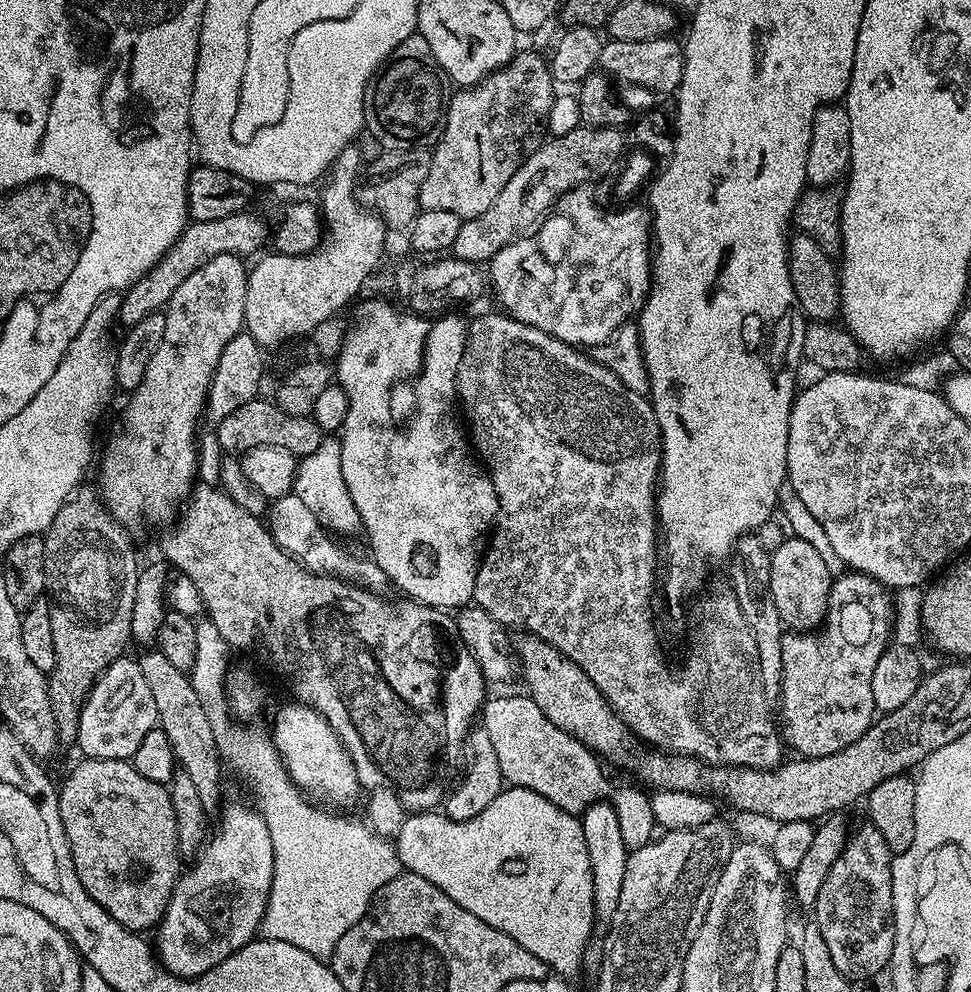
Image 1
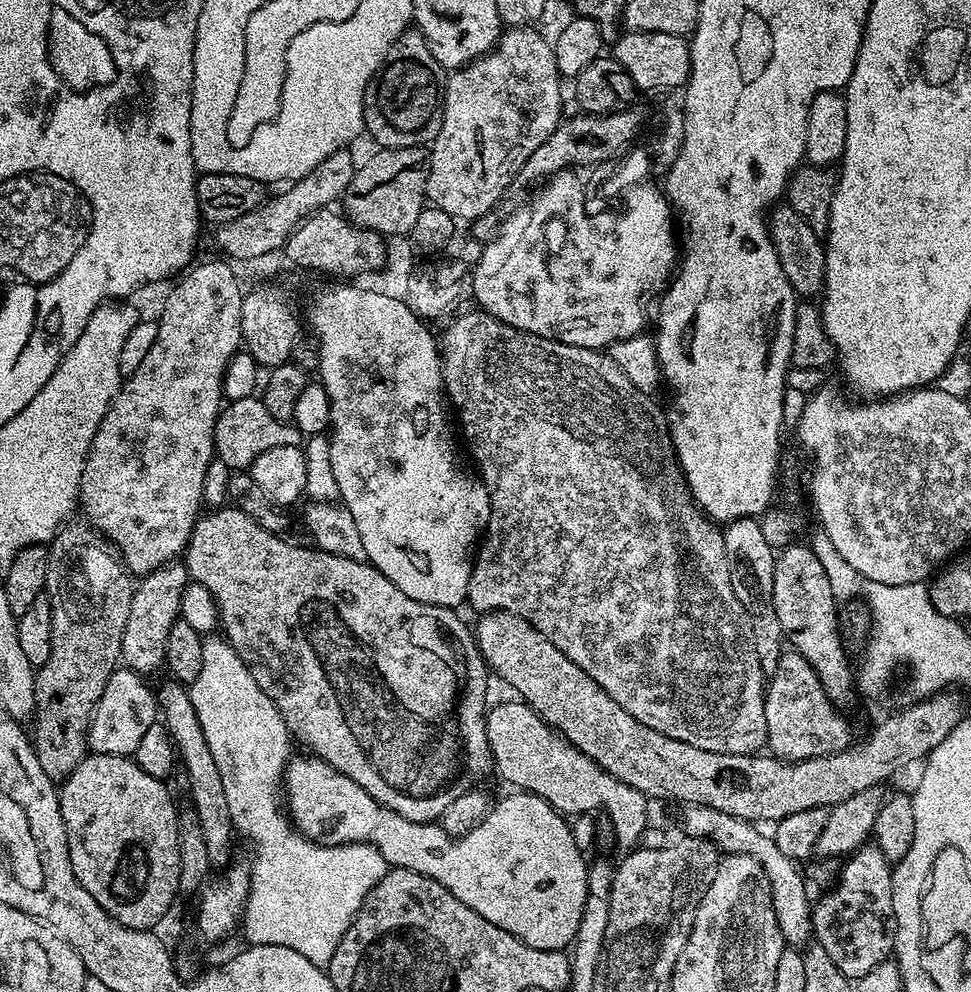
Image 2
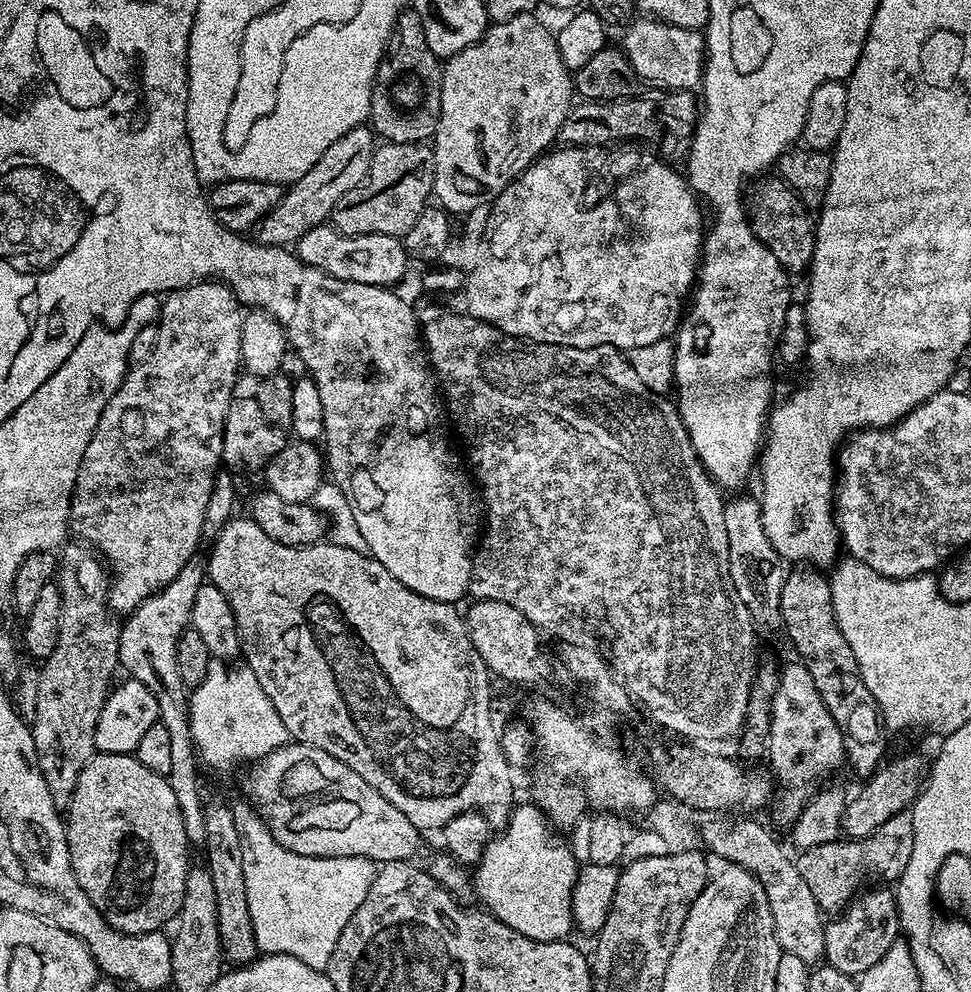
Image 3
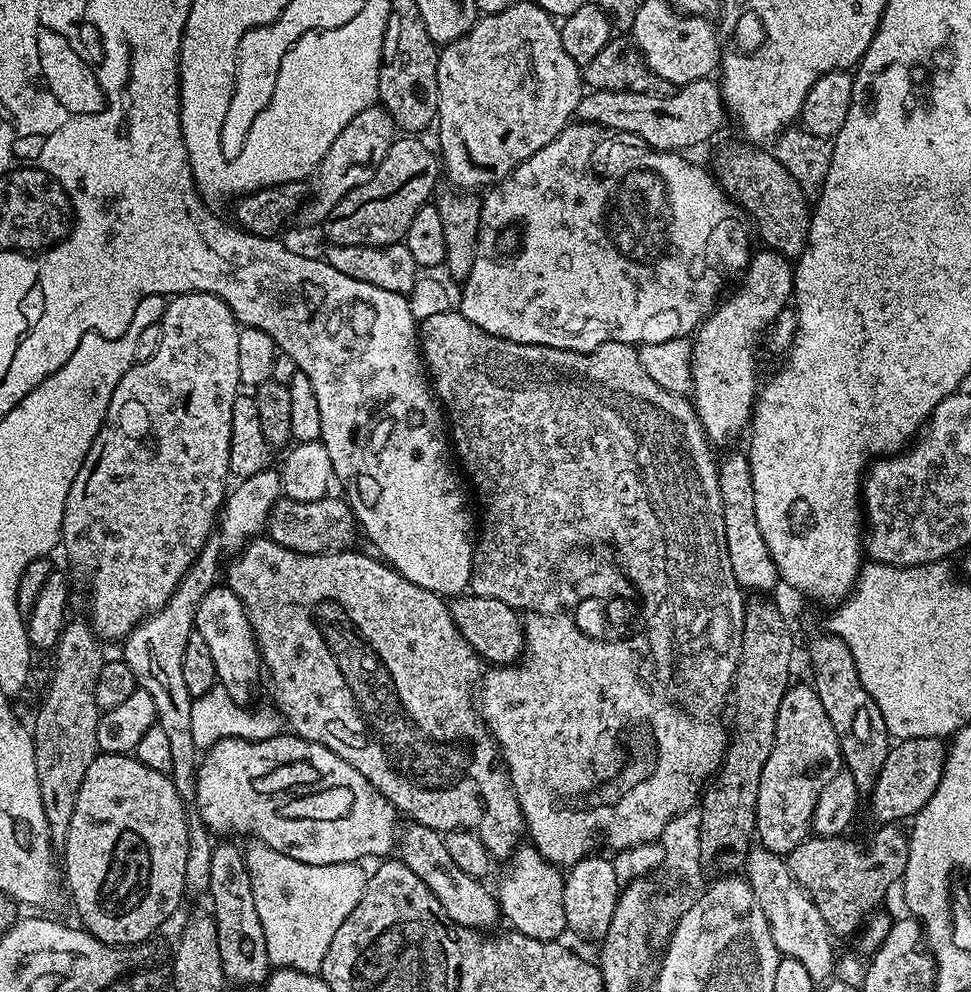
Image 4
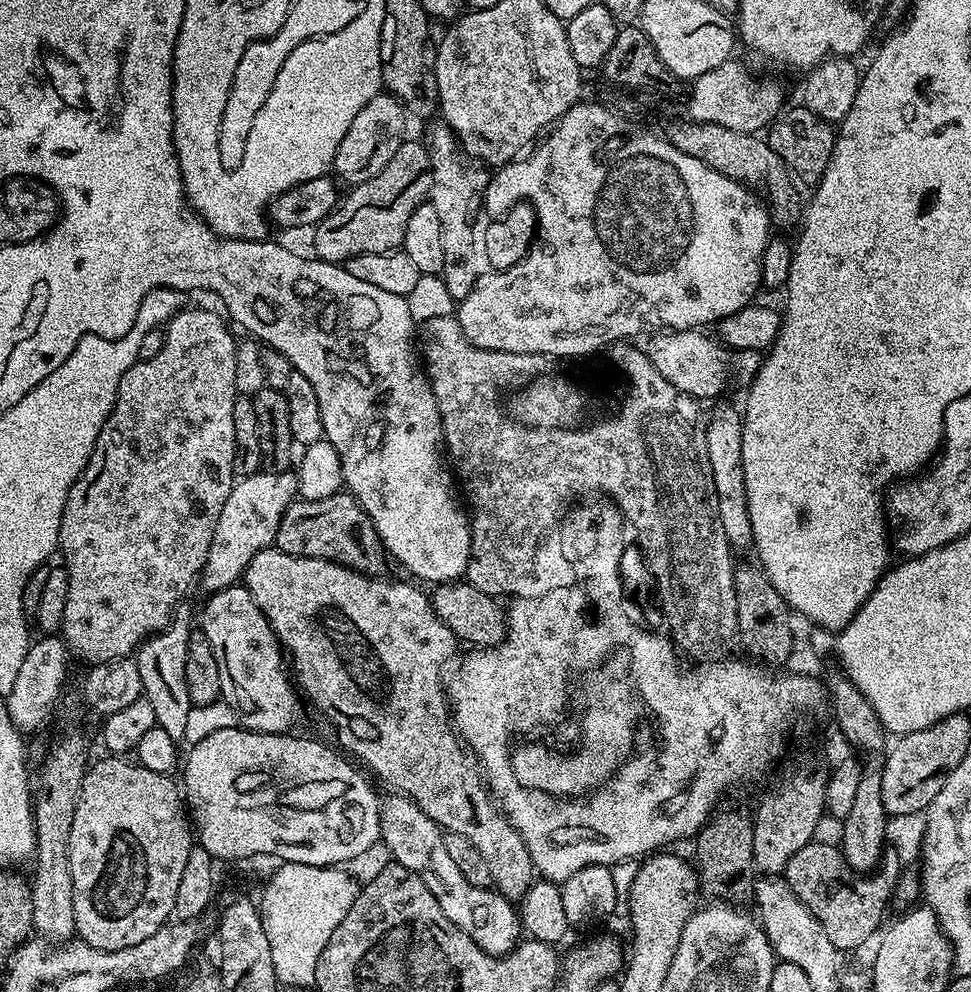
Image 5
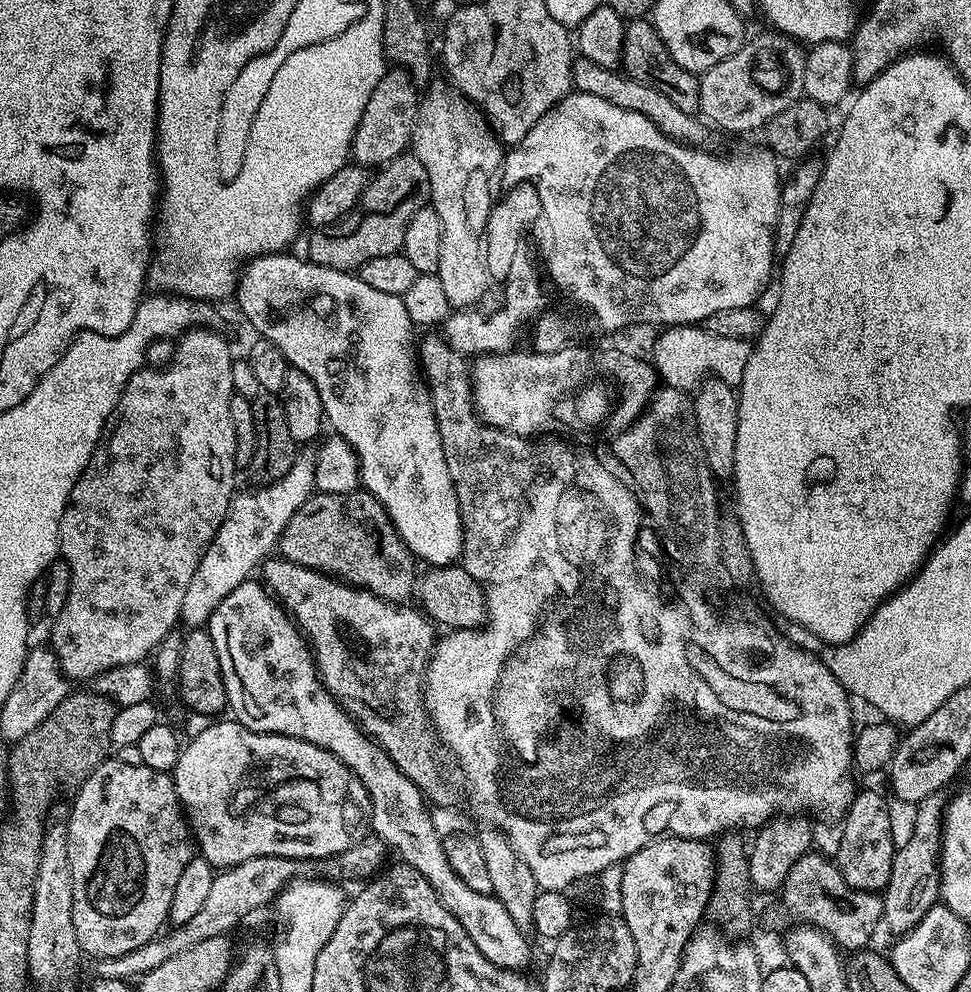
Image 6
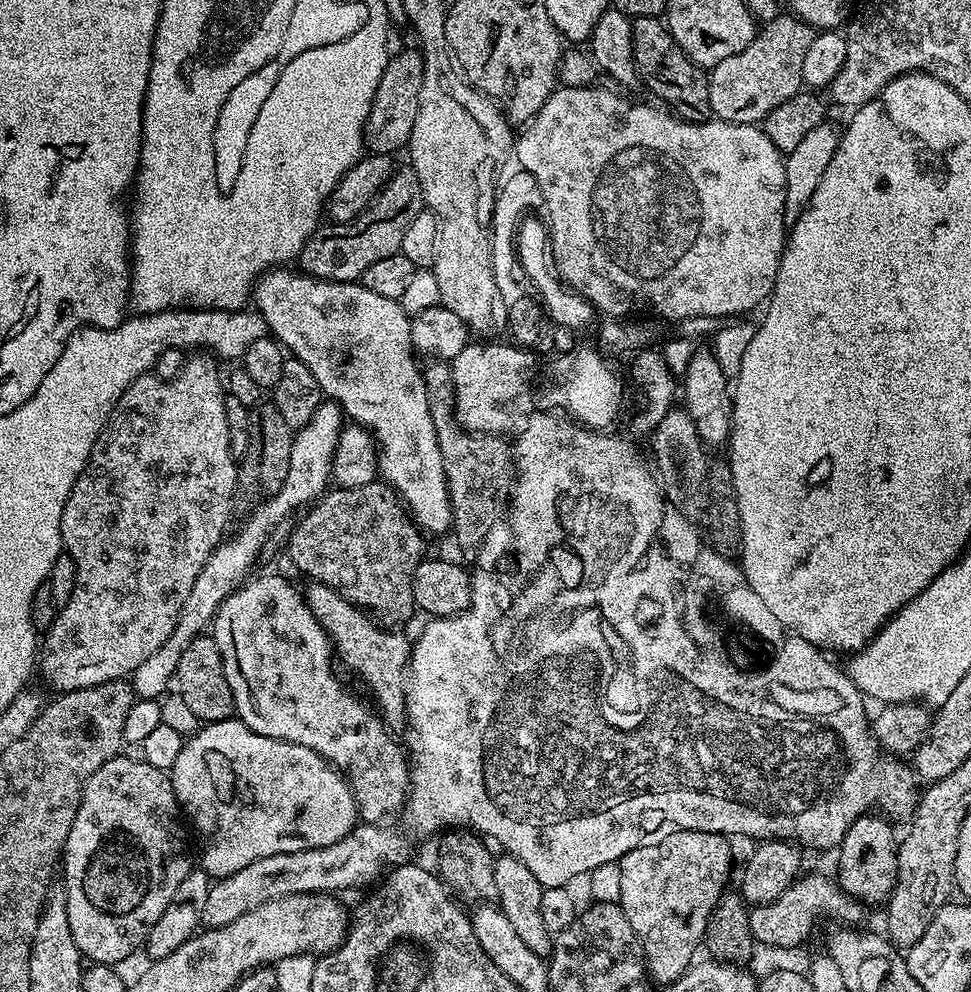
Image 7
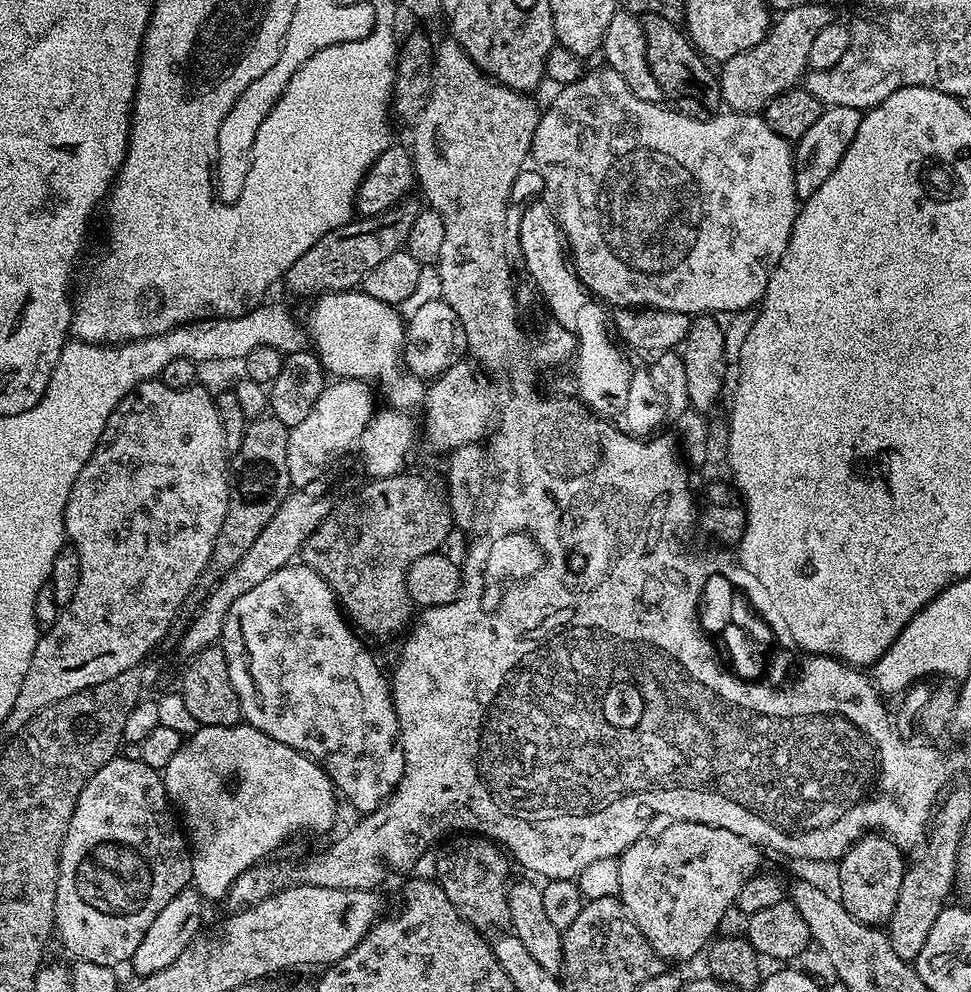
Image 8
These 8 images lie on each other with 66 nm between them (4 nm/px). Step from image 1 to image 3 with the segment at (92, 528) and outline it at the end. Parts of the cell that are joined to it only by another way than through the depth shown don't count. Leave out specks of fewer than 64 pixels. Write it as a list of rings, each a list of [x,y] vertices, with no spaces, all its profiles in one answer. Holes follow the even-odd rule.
[[[65,543],[58,552],[58,567],[54,577],[56,589],[60,591],[62,598],[62,610],[58,614],[58,643],[54,645],[54,654],[43,661],[41,668],[44,669],[36,676],[36,709],[30,717],[40,773],[42,778],[46,778],[52,801],[60,810],[67,809],[82,770],[97,753],[94,730],[98,726],[98,714],[102,714],[102,706],[114,684],[112,675],[118,672],[120,662],[118,642],[121,621],[108,607],[109,573],[95,551],[89,550],[83,543],[75,543]]]

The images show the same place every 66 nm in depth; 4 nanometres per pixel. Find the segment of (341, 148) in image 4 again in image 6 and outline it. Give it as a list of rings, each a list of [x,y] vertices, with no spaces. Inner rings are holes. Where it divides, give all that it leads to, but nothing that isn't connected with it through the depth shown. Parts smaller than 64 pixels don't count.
[[[385,71],[378,86],[374,86],[374,94],[370,94],[370,102],[366,102],[366,110],[362,110],[362,118],[352,139],[351,159],[362,168],[376,170],[407,153],[420,101],[417,85],[412,83],[406,72]]]

